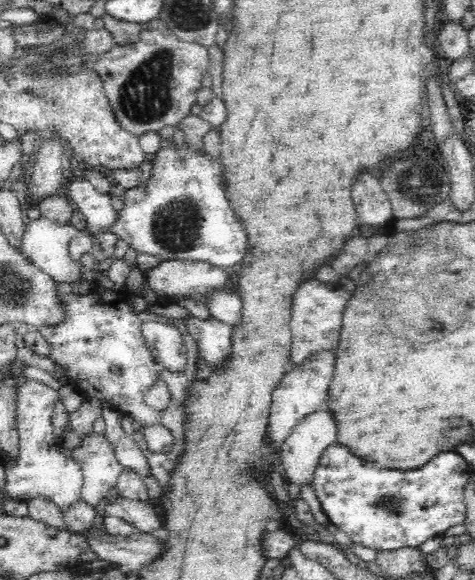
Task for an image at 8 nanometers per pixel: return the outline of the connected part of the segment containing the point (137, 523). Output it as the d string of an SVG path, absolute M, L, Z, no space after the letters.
M116 495L104 509L106 516L118 517L134 525L139 532L156 538L162 537L162 520L153 509L151 501L132 500Z

